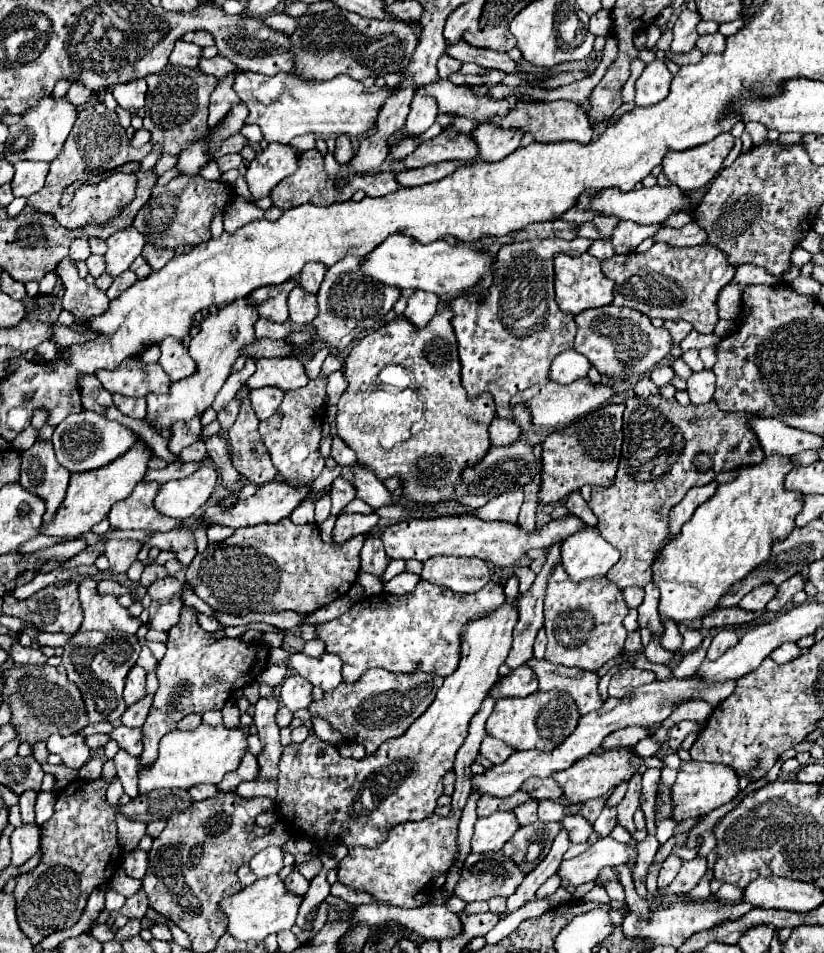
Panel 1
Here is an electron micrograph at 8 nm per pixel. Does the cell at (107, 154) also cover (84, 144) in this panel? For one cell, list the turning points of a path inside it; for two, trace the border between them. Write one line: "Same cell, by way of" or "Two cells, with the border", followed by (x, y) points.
Same cell, by way of (91, 150)

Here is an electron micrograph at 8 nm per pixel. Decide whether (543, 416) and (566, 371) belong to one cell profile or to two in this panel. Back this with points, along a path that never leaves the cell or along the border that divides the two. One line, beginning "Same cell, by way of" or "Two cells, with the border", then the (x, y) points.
Two cells, with the border (551, 381), (556, 381), (560, 384), (571, 384), (572, 382), (579, 380), (580, 378), (587, 377)

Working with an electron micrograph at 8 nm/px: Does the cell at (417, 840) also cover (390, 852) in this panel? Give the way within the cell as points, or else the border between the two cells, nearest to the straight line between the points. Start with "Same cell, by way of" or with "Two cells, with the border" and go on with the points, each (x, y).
Same cell, by way of (402, 841)

